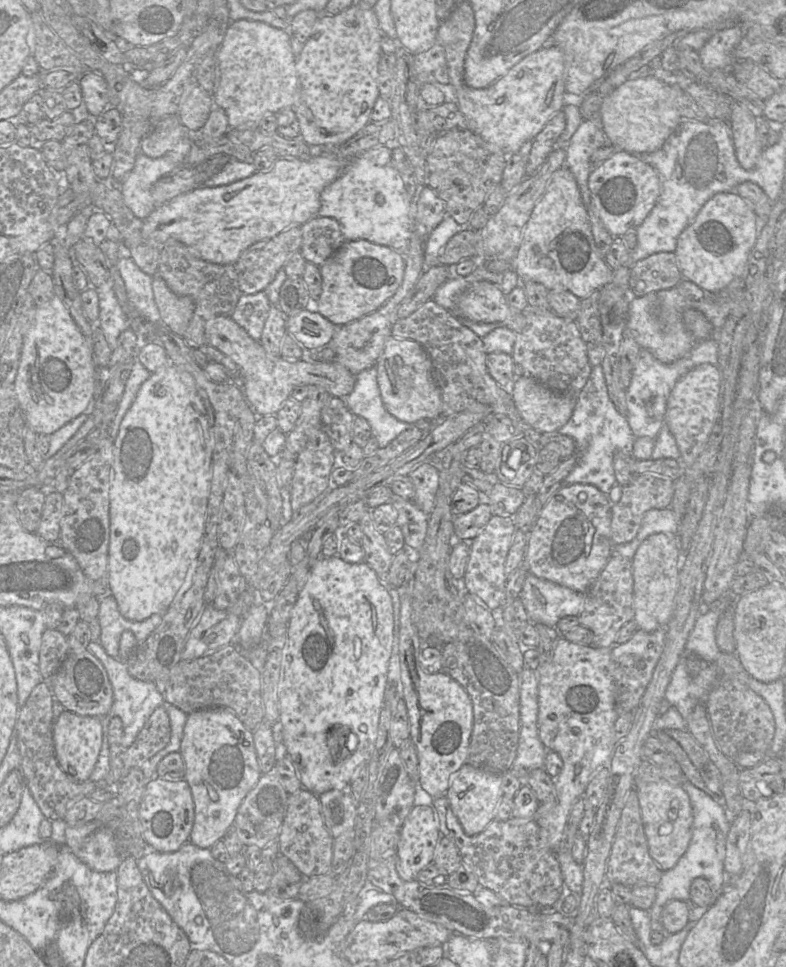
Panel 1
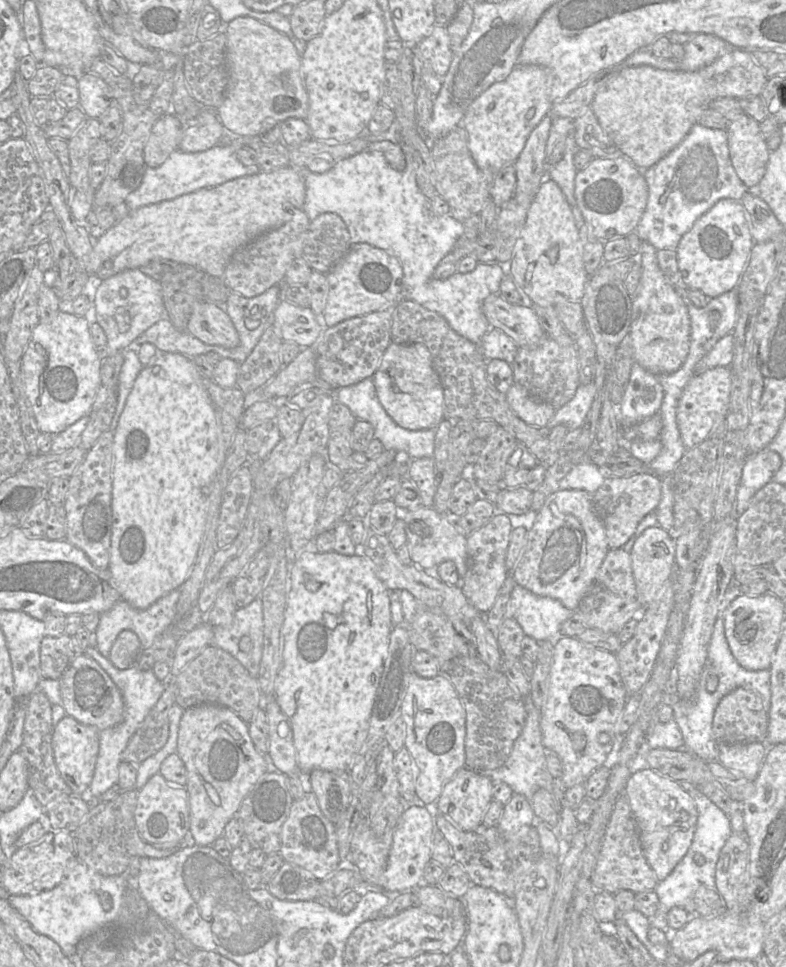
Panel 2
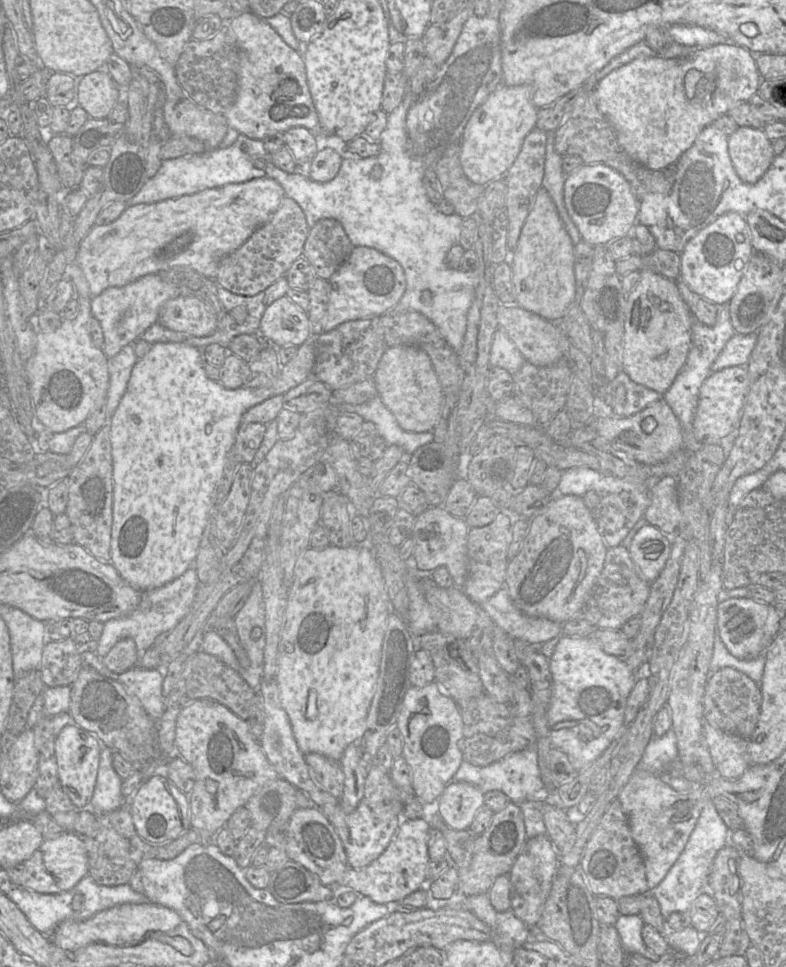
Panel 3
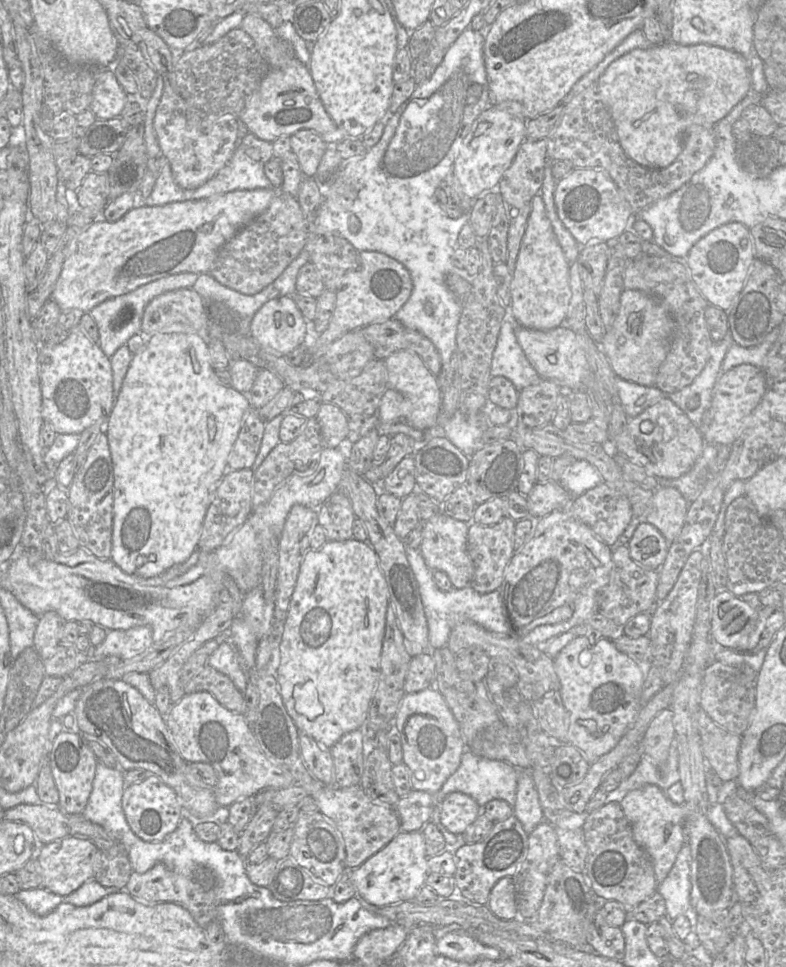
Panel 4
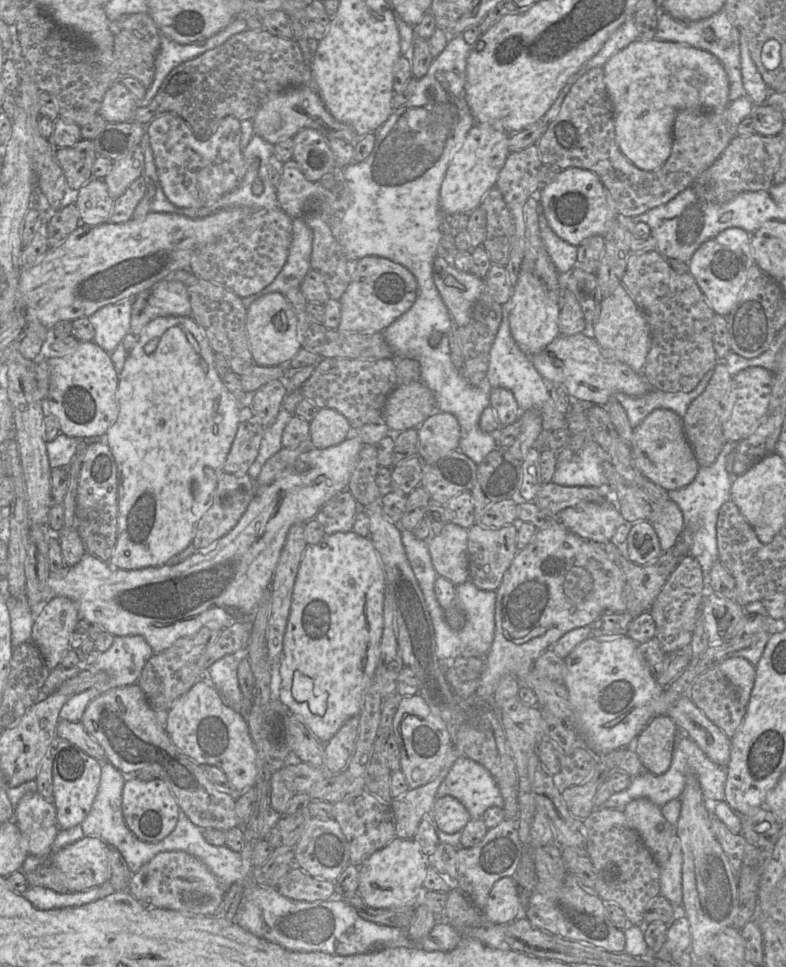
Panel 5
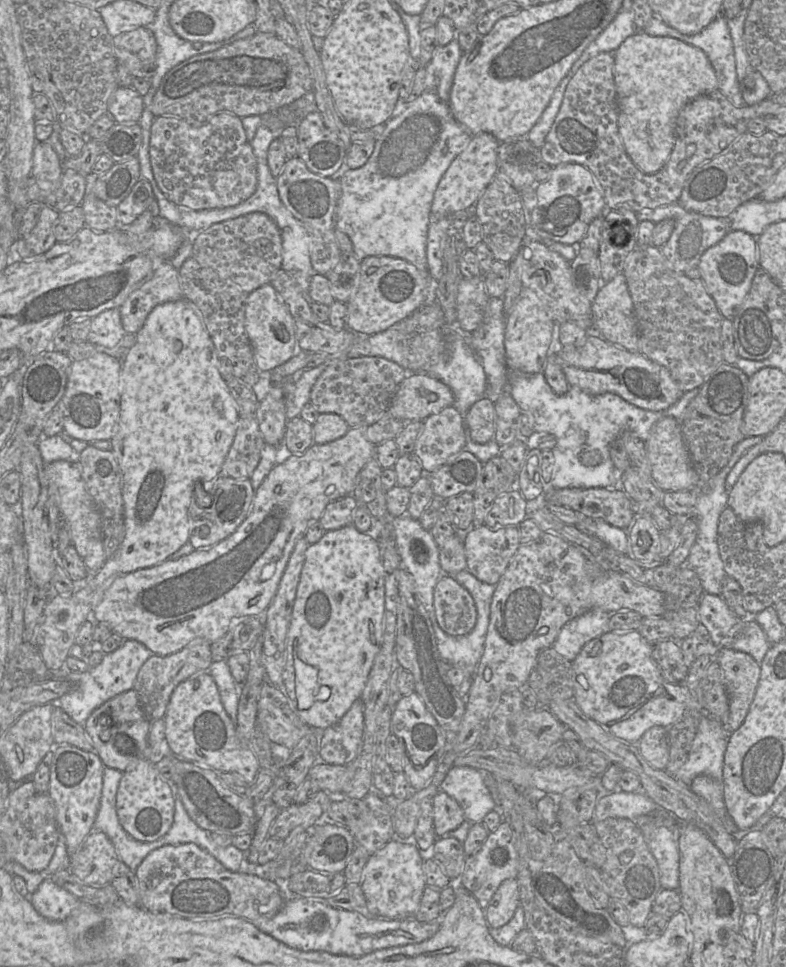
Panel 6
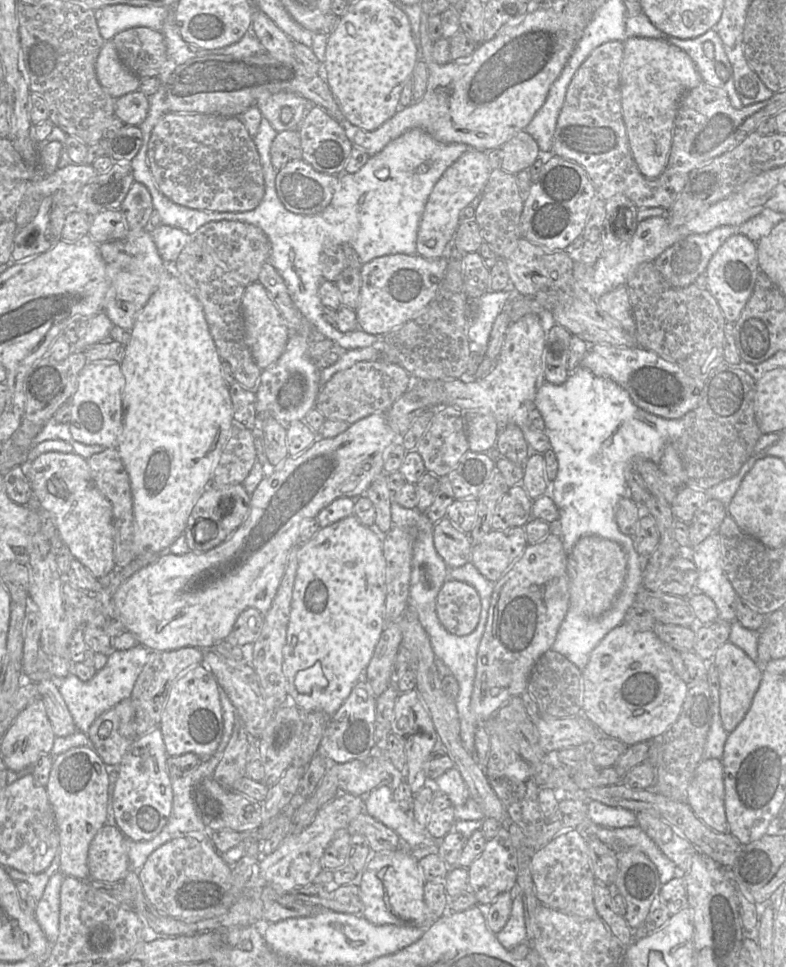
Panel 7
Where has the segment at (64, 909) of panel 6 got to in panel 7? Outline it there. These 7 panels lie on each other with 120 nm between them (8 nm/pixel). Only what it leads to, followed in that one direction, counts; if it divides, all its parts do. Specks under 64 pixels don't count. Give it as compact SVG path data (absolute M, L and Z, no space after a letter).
M60 870L51 875L34 913L51 949L59 934L60 889L64 877Z

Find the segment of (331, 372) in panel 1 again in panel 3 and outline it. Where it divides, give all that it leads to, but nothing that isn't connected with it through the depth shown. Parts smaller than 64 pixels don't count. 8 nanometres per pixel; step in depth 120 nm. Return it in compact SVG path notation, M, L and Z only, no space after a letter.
M177 296L163 305L158 322L164 327L193 337L211 335L217 328L212 307L194 296Z

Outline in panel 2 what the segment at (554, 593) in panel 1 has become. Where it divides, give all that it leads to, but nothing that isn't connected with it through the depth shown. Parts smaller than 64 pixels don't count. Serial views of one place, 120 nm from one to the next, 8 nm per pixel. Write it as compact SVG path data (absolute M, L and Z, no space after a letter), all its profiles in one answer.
M515 585L506 605L505 618L515 619L526 636L543 642L555 640L560 635L562 624L573 613L558 600L535 595Z

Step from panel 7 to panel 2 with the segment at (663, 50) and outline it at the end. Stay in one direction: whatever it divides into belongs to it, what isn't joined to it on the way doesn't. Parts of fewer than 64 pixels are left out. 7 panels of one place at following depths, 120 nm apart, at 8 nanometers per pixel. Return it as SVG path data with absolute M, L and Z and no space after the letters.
M730 48L713 63L695 72L661 70L647 65L624 68L601 86L591 103L591 108L604 132L623 156L639 169L647 169L682 142L712 100L721 97L739 100L760 96L767 81L768 77L763 68L755 62L749 51Z

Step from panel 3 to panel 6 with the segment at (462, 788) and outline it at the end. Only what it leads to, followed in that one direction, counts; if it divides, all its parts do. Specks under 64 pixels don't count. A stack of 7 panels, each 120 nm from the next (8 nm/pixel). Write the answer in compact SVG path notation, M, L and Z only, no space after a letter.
M442 790L433 798L434 830L438 838L457 829L465 820L459 803Z

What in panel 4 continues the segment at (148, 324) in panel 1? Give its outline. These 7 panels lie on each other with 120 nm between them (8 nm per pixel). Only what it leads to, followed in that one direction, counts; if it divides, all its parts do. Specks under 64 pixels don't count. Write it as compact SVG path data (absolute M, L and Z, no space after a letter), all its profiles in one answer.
M189 272L166 276L144 284L129 293L109 298L94 307L89 314L91 314L97 324L99 331L98 345L105 355L111 358L122 345L126 345L132 336L141 332L144 311L152 299L168 291L192 288L198 277L198 274Z

